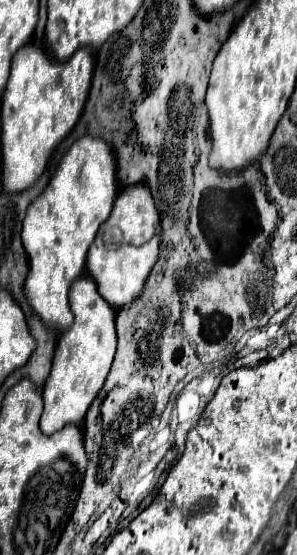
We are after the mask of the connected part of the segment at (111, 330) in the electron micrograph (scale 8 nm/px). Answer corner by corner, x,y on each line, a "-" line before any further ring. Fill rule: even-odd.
79,277
71,291
69,291
71,311
75,315
75,323
59,335
53,369
45,381
43,389
43,417
41,417
41,431
45,435
53,435
63,425
75,423
79,425
101,391
109,367
113,363
115,347
117,347
117,333
115,333
115,311
109,307
107,301
97,291
97,285
91,277

